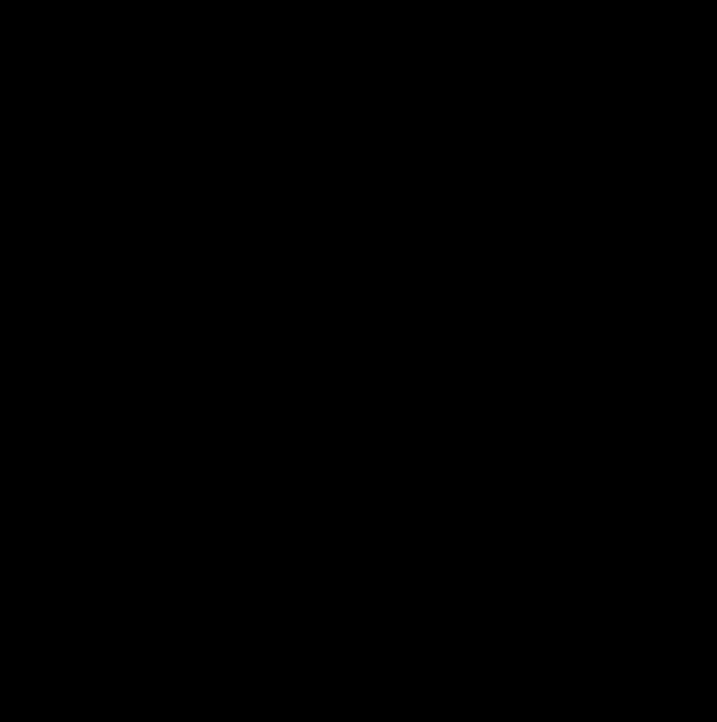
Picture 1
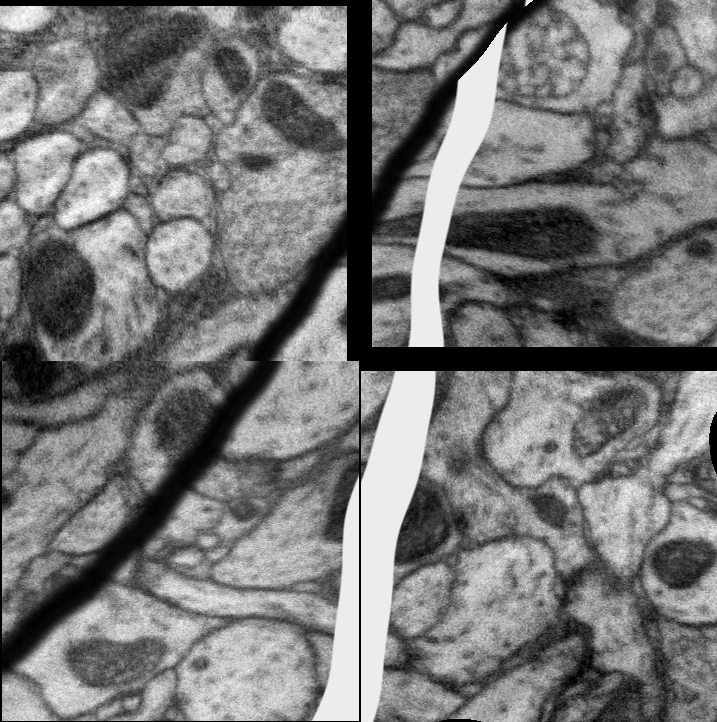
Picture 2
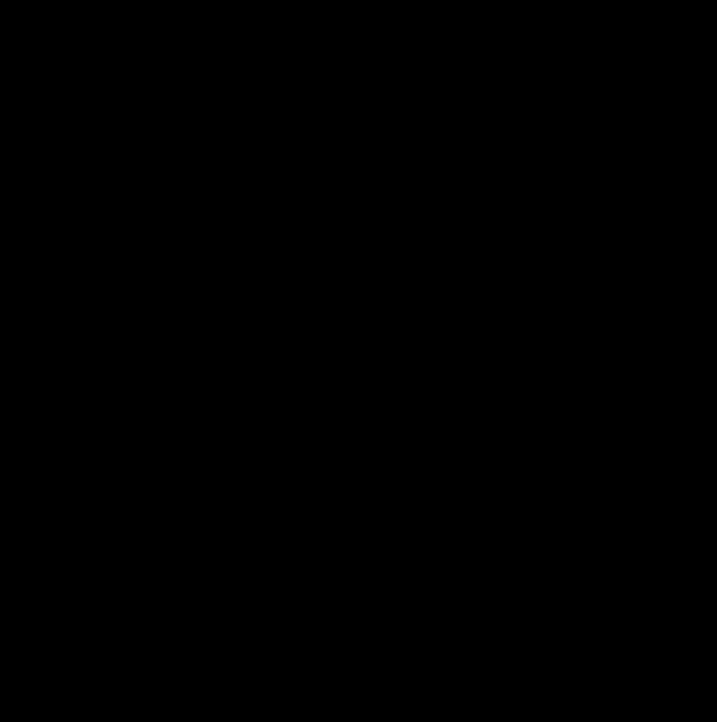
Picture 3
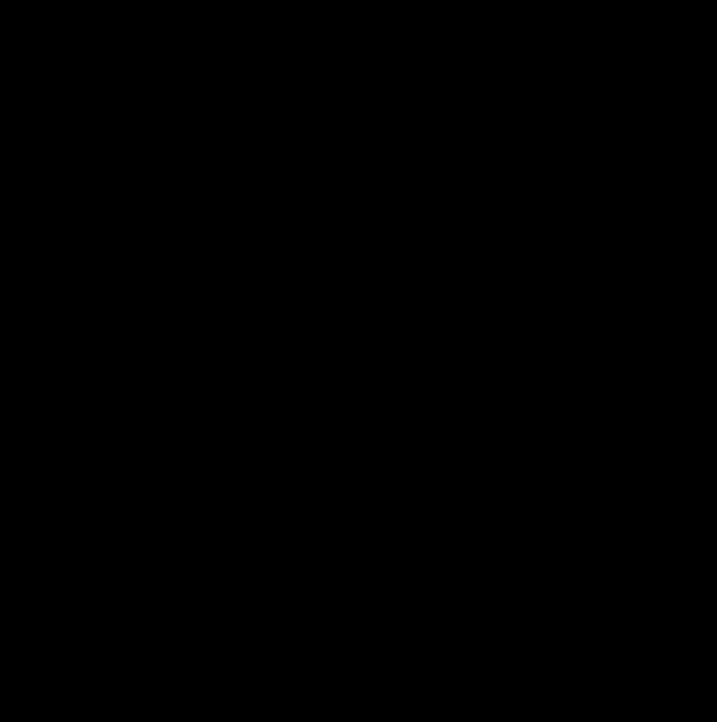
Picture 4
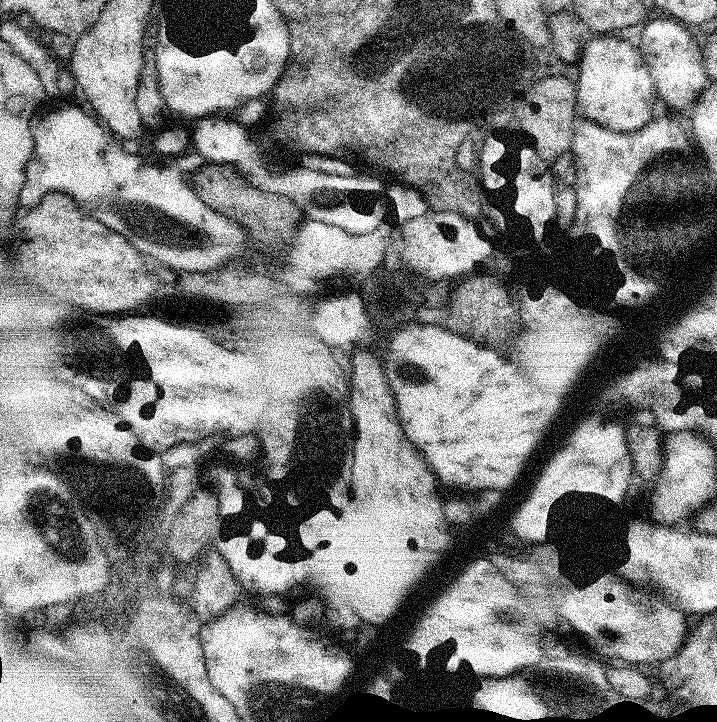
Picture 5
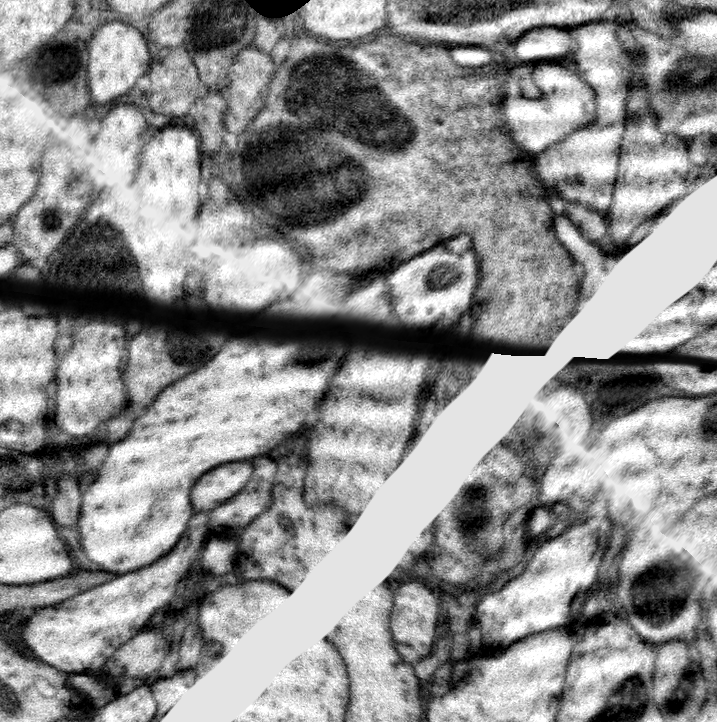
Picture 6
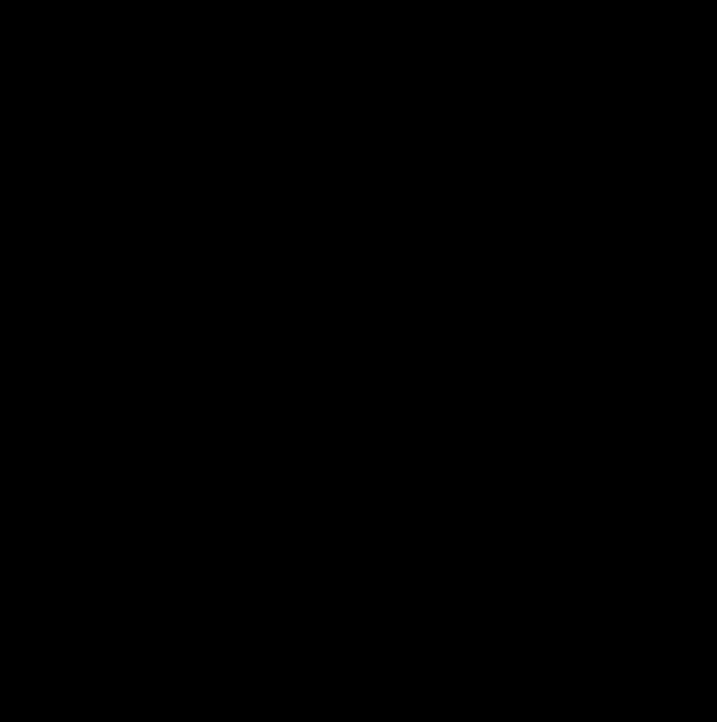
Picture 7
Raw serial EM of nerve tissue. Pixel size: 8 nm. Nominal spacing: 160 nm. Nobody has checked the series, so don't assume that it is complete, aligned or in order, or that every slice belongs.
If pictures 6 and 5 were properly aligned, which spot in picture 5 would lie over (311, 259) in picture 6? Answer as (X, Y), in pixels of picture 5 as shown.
(461, 141)

